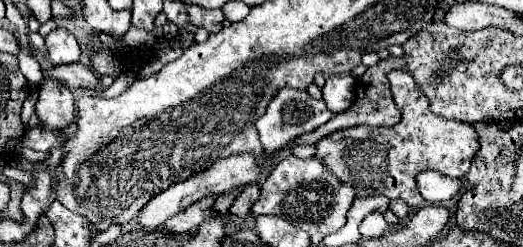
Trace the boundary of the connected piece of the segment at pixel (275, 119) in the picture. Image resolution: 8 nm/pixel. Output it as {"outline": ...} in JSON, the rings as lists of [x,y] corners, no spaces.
{"outline":[[[286,87],[286,91],[278,91],[278,95],[270,101],[266,113],[256,121],[256,127],[260,133],[262,147],[274,153],[274,151],[284,149],[290,143],[290,139],[294,139],[296,135],[314,131],[316,127],[324,125],[330,119],[332,119],[332,111],[326,107],[322,99],[314,99],[308,91],[294,91]]]}

